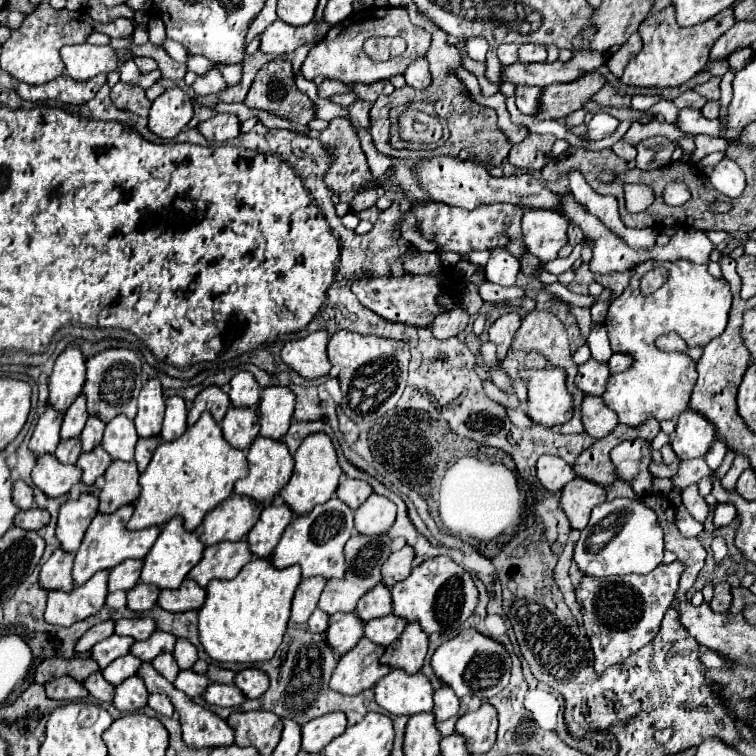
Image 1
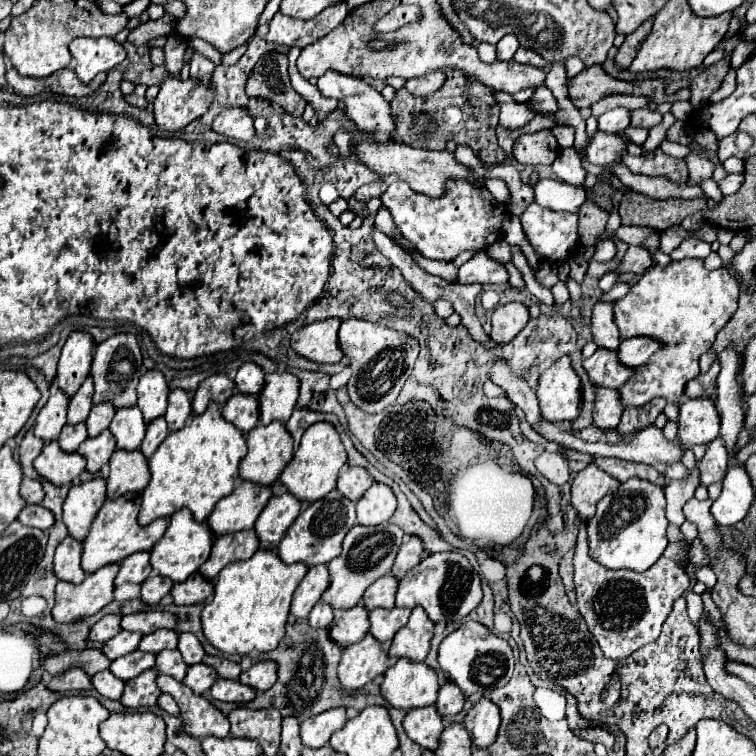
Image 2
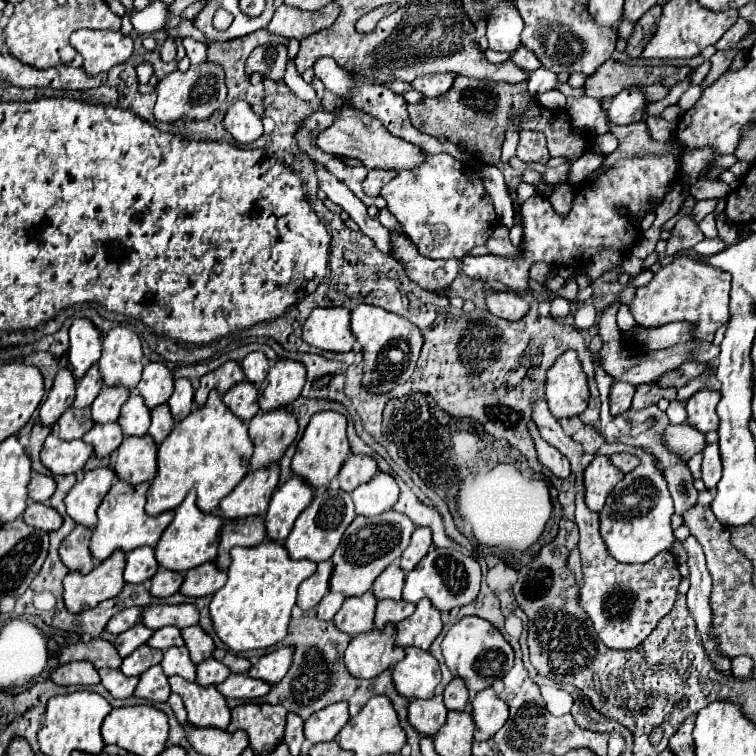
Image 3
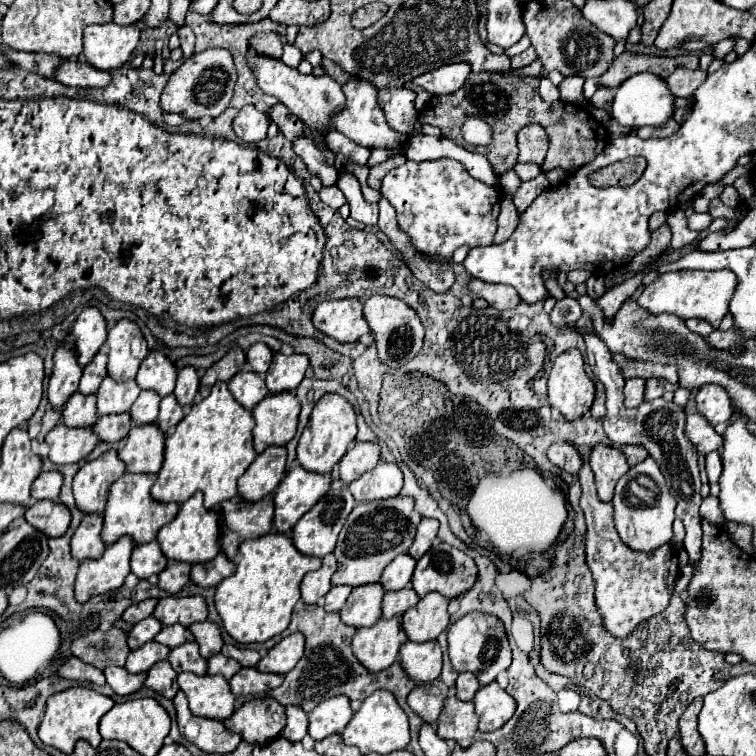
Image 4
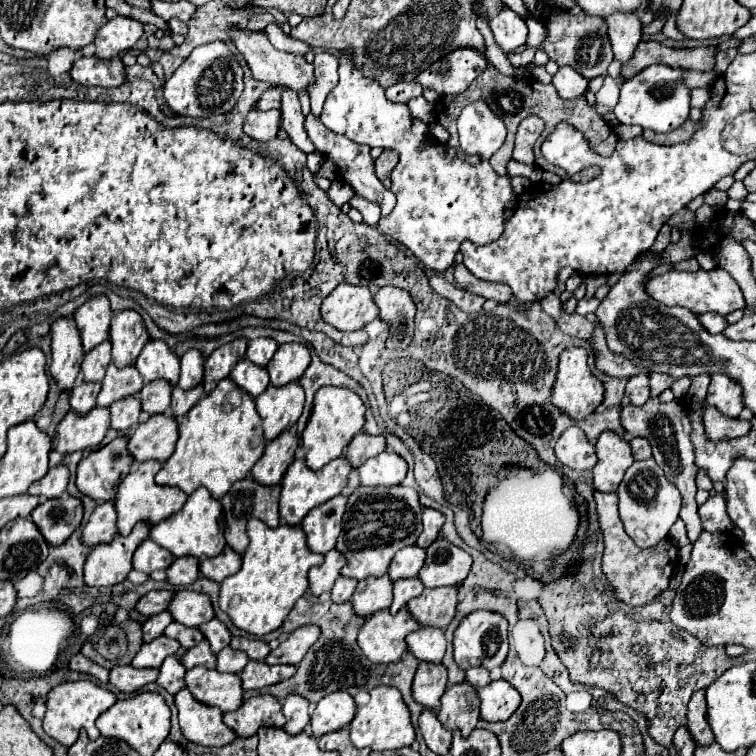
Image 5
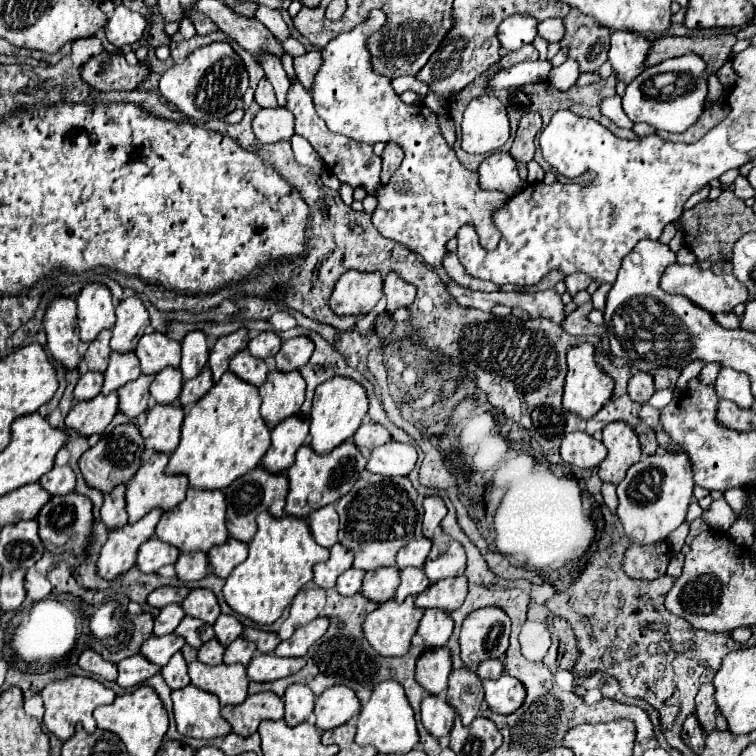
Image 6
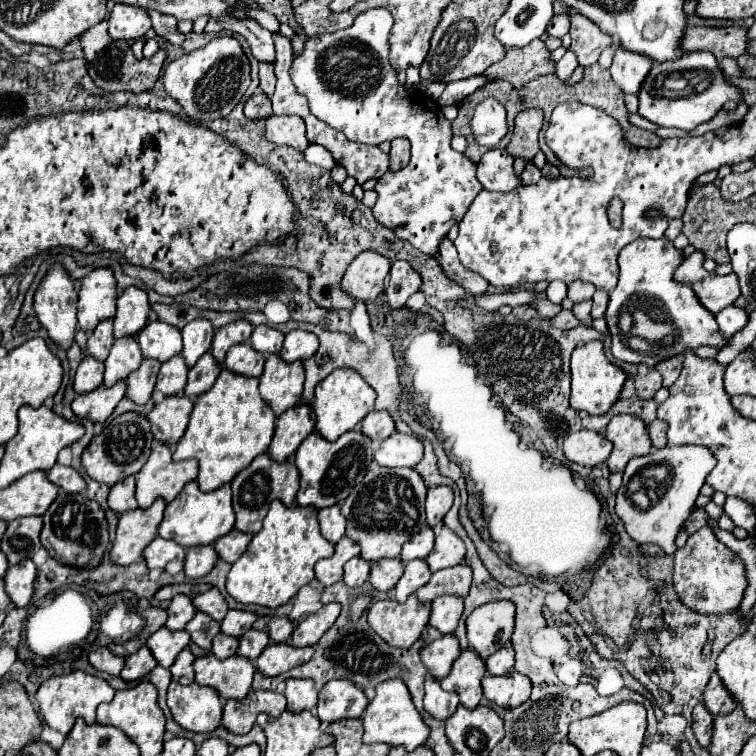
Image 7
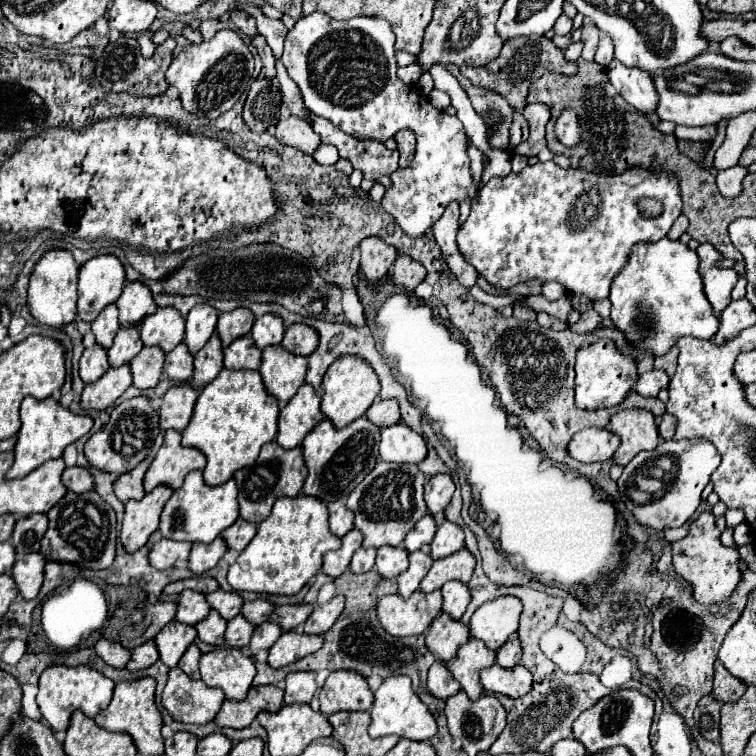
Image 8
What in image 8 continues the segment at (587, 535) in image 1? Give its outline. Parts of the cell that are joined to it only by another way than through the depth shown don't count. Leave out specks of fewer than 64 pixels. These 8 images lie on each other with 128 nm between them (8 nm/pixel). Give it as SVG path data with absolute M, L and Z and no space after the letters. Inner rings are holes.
M704 438L680 440L680 442L678 442L678 440L662 440L662 442L658 444L658 448L650 450L650 452L640 452L638 456L634 456L634 460L632 460L630 464L624 466L624 472L622 472L620 480L618 480L620 490L626 492L628 478L638 470L638 466L642 466L642 464L646 464L646 462L650 462L650 460L662 456L662 454L674 456L674 458L678 460L678 474L676 474L674 486L672 486L668 492L664 492L662 496L652 498L652 500L646 502L646 504L636 504L636 502L628 500L628 496L624 494L624 498L626 498L624 502L626 502L628 510L636 516L636 520L638 520L640 524L644 524L644 526L658 528L660 532L662 532L664 528L682 526L684 522L688 522L688 518L694 514L694 510L696 510L698 504L700 504L700 494L702 494L704 486L710 482L710 474L712 474L712 472L718 468L718 464L720 464L720 454L716 452L714 444L708 442L708 440L704 440Z

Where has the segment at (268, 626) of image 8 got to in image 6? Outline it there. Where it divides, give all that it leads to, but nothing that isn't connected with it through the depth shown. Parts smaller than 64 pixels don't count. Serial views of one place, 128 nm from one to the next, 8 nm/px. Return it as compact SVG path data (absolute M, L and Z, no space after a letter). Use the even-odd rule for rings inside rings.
M238 638L238 640L234 640L234 642L226 648L224 664L236 664L236 662L240 662L240 664L248 666L250 660L252 660L252 656L256 654L256 650L258 650L258 648L256 648L256 642L246 640L246 638Z

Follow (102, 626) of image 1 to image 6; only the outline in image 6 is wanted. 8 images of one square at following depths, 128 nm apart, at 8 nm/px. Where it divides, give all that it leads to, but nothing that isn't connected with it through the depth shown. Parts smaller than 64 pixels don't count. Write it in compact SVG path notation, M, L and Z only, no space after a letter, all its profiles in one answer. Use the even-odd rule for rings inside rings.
M164 586L164 588L154 590L148 596L148 604L154 608L164 608L168 604L182 604L182 600L188 596L188 592L190 592L190 588L186 588L186 586L182 586L182 588Z

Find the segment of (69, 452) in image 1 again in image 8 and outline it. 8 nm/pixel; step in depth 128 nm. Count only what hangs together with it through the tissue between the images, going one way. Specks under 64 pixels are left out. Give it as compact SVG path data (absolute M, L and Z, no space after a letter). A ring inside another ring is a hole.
M94 344L92 348L86 348L82 358L80 358L80 378L88 384L98 380L106 370L110 368L108 364L108 350L102 348L100 344Z

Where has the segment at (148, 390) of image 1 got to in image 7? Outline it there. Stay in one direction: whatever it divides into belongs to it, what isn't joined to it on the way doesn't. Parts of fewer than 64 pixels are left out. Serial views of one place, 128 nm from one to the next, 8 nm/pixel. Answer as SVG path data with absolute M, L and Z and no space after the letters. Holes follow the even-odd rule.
M158 318L140 330L136 334L136 340L140 344L144 358L156 358L160 362L166 362L172 356L182 352L180 330L168 322L158 320Z

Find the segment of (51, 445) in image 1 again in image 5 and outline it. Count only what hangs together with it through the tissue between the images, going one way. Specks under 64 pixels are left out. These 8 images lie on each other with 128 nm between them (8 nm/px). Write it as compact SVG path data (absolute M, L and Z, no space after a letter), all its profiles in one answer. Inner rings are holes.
M58 318L50 328L52 364L50 374L62 390L70 390L84 358L82 340L74 318Z

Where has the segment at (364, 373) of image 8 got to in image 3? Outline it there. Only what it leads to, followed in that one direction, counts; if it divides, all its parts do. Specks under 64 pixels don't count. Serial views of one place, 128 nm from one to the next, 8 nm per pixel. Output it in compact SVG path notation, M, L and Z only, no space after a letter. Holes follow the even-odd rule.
M334 410L318 412L316 416L312 416L302 440L296 446L296 454L292 458L292 472L302 476L314 488L328 486L330 480L338 474L340 466L344 464L344 460L350 452L350 444L346 438L346 426L348 426L346 416L340 412L334 412Z

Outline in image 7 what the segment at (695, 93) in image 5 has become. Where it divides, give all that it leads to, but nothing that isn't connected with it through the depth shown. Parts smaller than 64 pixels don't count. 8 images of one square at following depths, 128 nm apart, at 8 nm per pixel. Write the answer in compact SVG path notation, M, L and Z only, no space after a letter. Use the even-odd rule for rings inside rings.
M725 57L720 61L719 66L727 77L743 77L743 71L737 65L735 58Z

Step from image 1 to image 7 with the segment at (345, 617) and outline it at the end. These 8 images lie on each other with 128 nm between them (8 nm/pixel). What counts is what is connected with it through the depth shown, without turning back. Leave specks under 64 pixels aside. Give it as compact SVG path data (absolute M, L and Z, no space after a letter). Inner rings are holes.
M382 558L382 560L376 560L372 564L370 582L376 590L388 592L390 588L396 586L402 572L404 572L404 564L400 558Z

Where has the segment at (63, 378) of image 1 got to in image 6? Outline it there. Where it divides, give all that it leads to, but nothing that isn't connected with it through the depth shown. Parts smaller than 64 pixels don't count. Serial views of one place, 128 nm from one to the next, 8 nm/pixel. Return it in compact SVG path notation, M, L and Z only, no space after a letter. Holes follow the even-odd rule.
M92 282L76 296L78 302L78 328L84 342L92 342L98 332L114 326L114 300L106 284Z

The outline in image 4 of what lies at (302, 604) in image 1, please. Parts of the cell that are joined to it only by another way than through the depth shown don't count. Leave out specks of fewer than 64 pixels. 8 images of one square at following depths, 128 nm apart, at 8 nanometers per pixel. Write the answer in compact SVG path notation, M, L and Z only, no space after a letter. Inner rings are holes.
M328 554L322 558L322 566L316 572L308 572L302 580L302 600L306 604L316 604L322 596L328 594L328 590L332 588L330 578L336 572L336 558L334 554Z

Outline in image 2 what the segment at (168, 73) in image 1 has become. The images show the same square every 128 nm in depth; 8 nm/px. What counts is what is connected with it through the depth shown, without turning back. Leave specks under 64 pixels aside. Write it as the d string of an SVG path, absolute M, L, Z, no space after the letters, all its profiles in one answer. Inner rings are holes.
M176 33L167 37L166 46L166 70L170 70L170 74L178 74L180 68L184 65L184 56L186 53L186 42Z

